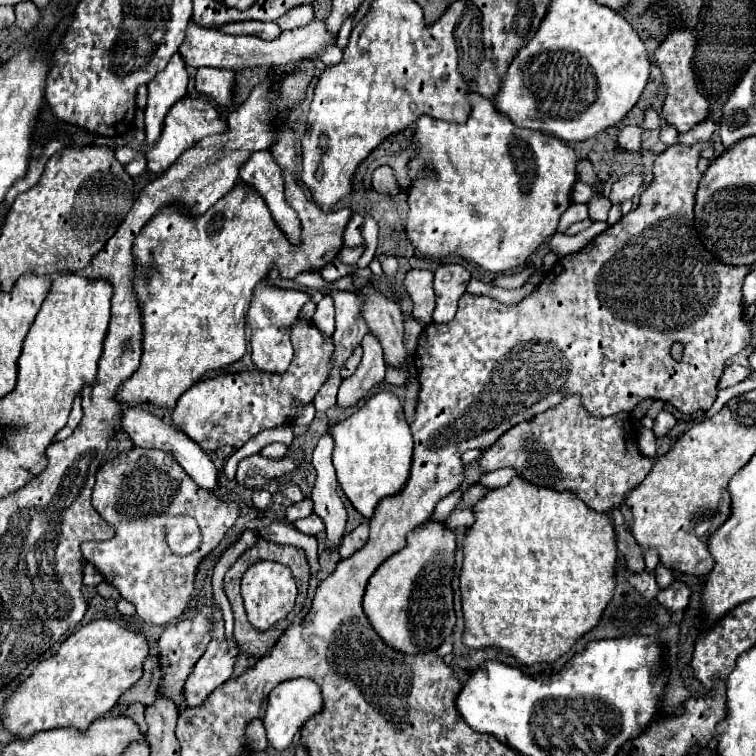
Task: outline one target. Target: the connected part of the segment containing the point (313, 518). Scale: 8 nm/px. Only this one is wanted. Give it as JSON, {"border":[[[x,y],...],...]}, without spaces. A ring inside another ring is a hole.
{"border":[[[312,513],[312,515],[306,517],[306,519],[298,519],[298,521],[294,523],[294,527],[296,527],[298,531],[308,533],[308,535],[316,535],[318,531],[322,531],[322,525],[324,525],[324,523],[320,523],[320,519],[318,519],[316,513]],[[314,531],[316,531],[316,533],[314,533]]]}

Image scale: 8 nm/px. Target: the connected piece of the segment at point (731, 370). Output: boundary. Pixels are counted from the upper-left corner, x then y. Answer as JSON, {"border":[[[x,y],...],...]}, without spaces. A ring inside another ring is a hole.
{"border":[[[728,365],[722,373],[722,377],[718,379],[718,389],[726,389],[726,387],[732,387],[744,379],[748,379],[750,375],[750,369],[748,367],[742,367],[742,365]]]}

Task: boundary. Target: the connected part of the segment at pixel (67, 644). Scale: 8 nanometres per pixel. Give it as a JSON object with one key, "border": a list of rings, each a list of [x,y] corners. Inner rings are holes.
{"border":[[[96,619],[80,627],[76,633],[72,633],[60,645],[58,653],[42,661],[34,669],[34,673],[16,689],[16,693],[4,705],[2,725],[8,733],[18,735],[20,739],[28,739],[38,731],[48,731],[58,727],[76,727],[84,731],[94,719],[108,713],[116,705],[120,695],[128,691],[142,677],[142,665],[146,657],[148,657],[148,641],[142,633],[136,633],[112,619]]]}

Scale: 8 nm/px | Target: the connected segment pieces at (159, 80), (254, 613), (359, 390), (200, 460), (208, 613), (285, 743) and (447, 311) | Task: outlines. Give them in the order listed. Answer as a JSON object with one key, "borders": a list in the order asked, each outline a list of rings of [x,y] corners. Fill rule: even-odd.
{"borders":[[[[172,55],[164,71],[160,71],[150,83],[148,83],[148,103],[146,103],[146,141],[152,145],[160,131],[166,113],[170,107],[186,95],[188,85],[188,73],[184,59],[180,55]]],[[[258,561],[250,565],[242,577],[242,599],[247,618],[256,629],[270,629],[278,619],[286,617],[296,599],[296,583],[288,567],[274,563],[274,561]]],[[[368,333],[362,339],[362,361],[356,369],[356,373],[348,379],[342,381],[340,391],[336,395],[336,407],[338,409],[348,409],[354,407],[362,397],[366,397],[366,393],[370,389],[374,389],[376,385],[380,385],[384,381],[384,373],[386,373],[386,363],[382,357],[382,345],[378,341],[376,335]]],[[[124,407],[122,409],[122,417],[120,417],[120,427],[116,429],[120,433],[124,433],[128,439],[132,439],[134,447],[142,447],[142,449],[162,449],[168,451],[176,457],[176,461],[186,469],[186,473],[204,489],[214,491],[216,489],[216,467],[214,461],[192,441],[188,439],[188,435],[184,435],[182,431],[176,431],[172,425],[162,423],[158,417],[150,415],[146,409],[142,407]]],[[[204,603],[204,605],[198,605],[190,611],[186,611],[184,619],[180,619],[172,625],[166,625],[158,639],[158,651],[160,651],[158,661],[160,661],[160,671],[162,671],[162,679],[158,683],[158,693],[162,693],[164,697],[170,697],[170,701],[176,703],[178,707],[184,701],[182,689],[184,689],[188,675],[192,673],[196,661],[202,657],[208,643],[212,641],[212,629],[214,629],[214,609],[212,609],[212,605]]],[[[290,679],[280,683],[270,695],[268,695],[268,707],[264,715],[264,727],[266,727],[266,737],[268,743],[276,749],[288,749],[294,735],[306,725],[310,717],[322,711],[322,695],[320,687],[312,679]]],[[[444,263],[434,271],[434,323],[448,323],[454,319],[458,309],[458,299],[466,291],[470,273],[458,263]]]]}

